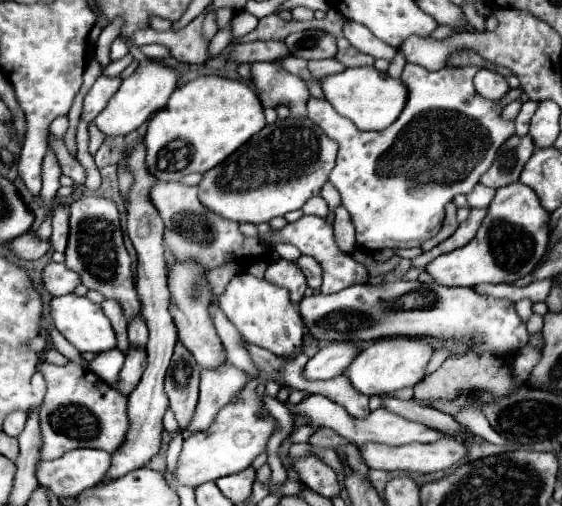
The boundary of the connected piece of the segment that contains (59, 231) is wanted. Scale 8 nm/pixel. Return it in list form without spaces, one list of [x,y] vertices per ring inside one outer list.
[[[56,206],[54,216],[52,216],[52,248],[58,252],[66,250],[68,242],[68,212],[64,206]]]

